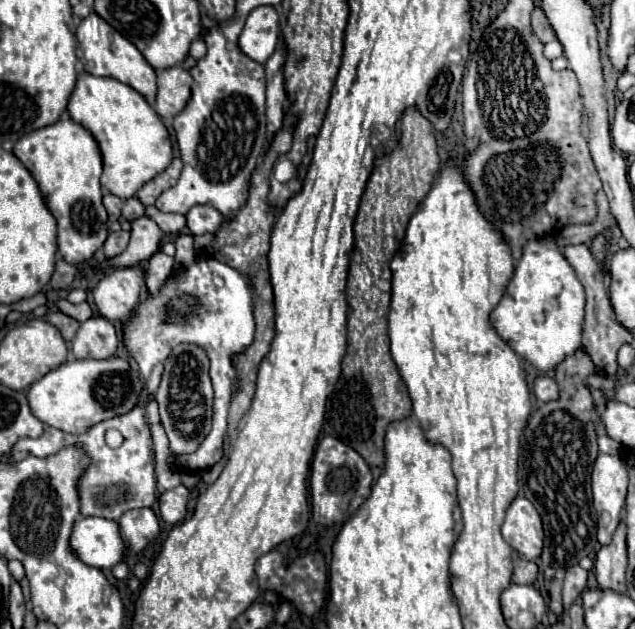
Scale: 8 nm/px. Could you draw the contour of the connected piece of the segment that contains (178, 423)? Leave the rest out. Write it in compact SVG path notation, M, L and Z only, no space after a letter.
M180 343L172 349L164 363L160 387L156 391L160 405L160 419L166 429L170 451L174 455L190 455L206 439L212 429L214 415L214 389L210 381L210 359L200 345Z

